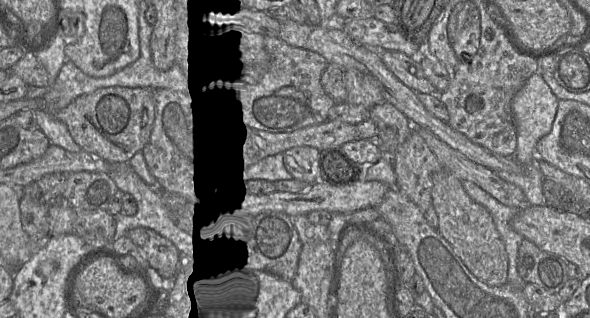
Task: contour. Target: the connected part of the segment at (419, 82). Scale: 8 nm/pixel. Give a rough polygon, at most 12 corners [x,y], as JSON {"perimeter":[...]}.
{"perimeter":[[397,51],[379,55],[415,93],[437,93],[420,63]]}

